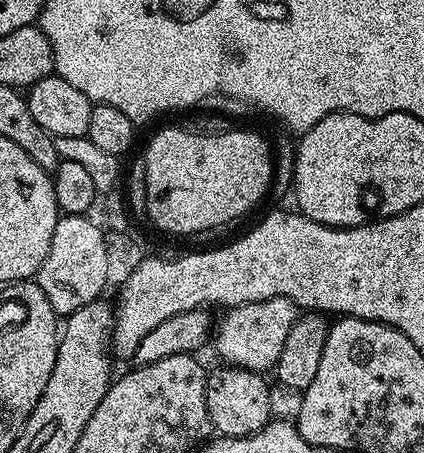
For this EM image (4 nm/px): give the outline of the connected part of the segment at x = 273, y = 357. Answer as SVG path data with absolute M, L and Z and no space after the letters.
M278 296L256 304L242 304L222 313L223 321L218 321L213 332L215 352L222 363L236 368L248 368L260 374L274 369L281 358L281 346L289 338L289 330L297 319L297 305L292 300Z

